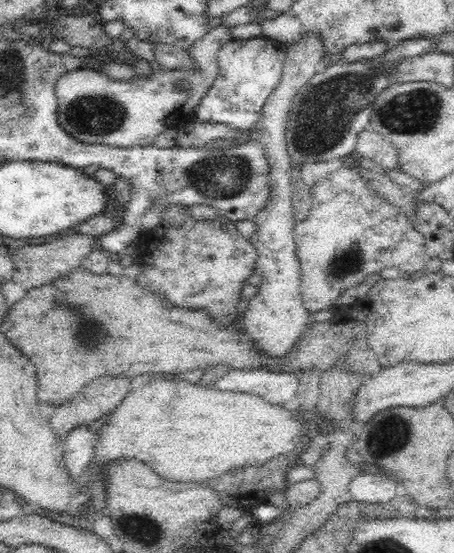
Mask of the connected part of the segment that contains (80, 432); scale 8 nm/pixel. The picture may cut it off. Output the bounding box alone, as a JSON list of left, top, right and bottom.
[61,425,96,481]

